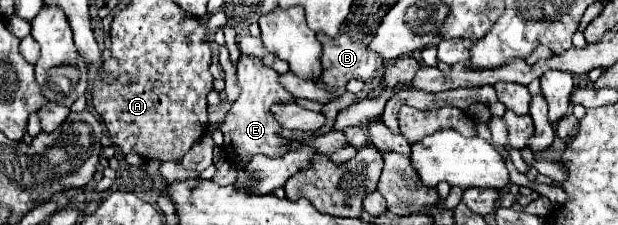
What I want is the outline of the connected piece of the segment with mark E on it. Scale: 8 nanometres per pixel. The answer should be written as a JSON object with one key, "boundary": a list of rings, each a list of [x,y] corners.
{"boundary":[[[240,55],[240,59],[236,61],[238,65],[238,81],[242,87],[240,97],[234,101],[228,117],[224,119],[224,123],[220,125],[220,131],[224,133],[224,153],[226,157],[236,163],[238,167],[246,165],[254,155],[262,153],[262,155],[282,155],[288,151],[288,139],[282,139],[278,135],[280,131],[280,123],[272,117],[270,107],[276,103],[286,103],[286,101],[294,101],[292,95],[278,83],[278,75],[274,69],[266,67],[258,57],[250,57],[250,55]]]}

